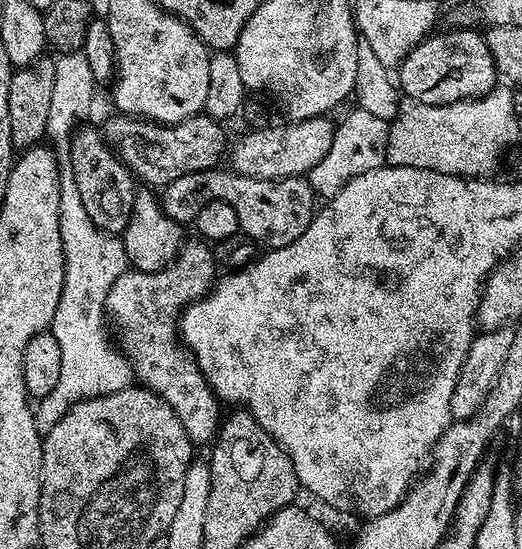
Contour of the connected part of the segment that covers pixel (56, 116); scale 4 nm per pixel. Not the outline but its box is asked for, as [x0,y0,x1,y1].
[34,51,133,429]

